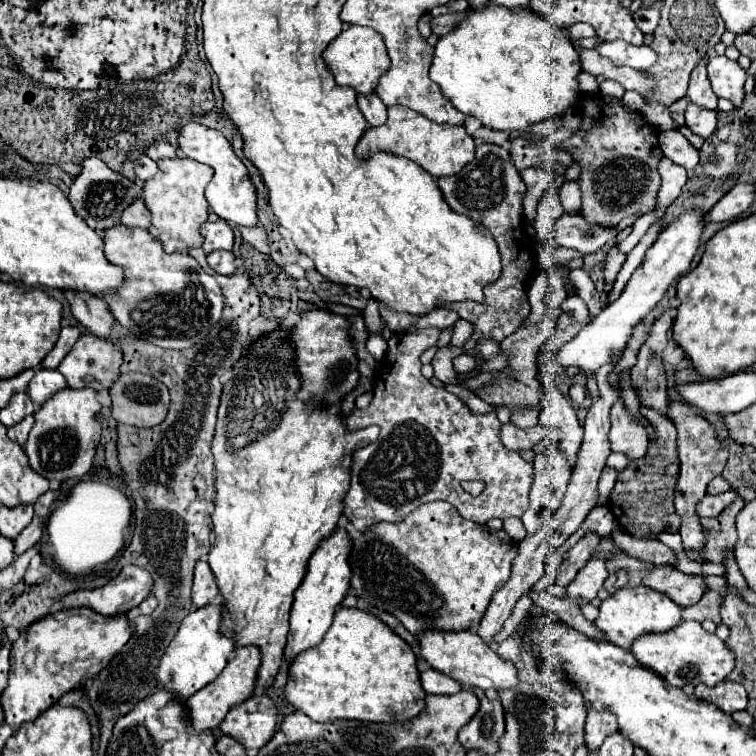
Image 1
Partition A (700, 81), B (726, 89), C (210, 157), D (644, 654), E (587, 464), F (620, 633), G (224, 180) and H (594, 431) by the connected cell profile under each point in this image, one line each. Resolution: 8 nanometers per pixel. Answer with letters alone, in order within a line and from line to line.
A
B
C G
D
E H
F

